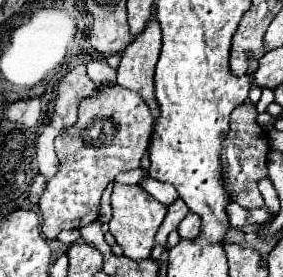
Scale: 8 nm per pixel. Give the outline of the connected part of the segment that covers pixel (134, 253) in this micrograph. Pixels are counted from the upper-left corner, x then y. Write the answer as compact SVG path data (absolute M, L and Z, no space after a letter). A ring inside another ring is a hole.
M114 184L112 192L112 220L108 222L110 234L116 238L116 244L122 246L124 256L132 260L144 260L150 258L154 236L158 226L162 224L166 216L166 206L162 206L158 200L154 200L142 186L126 186L126 184Z

